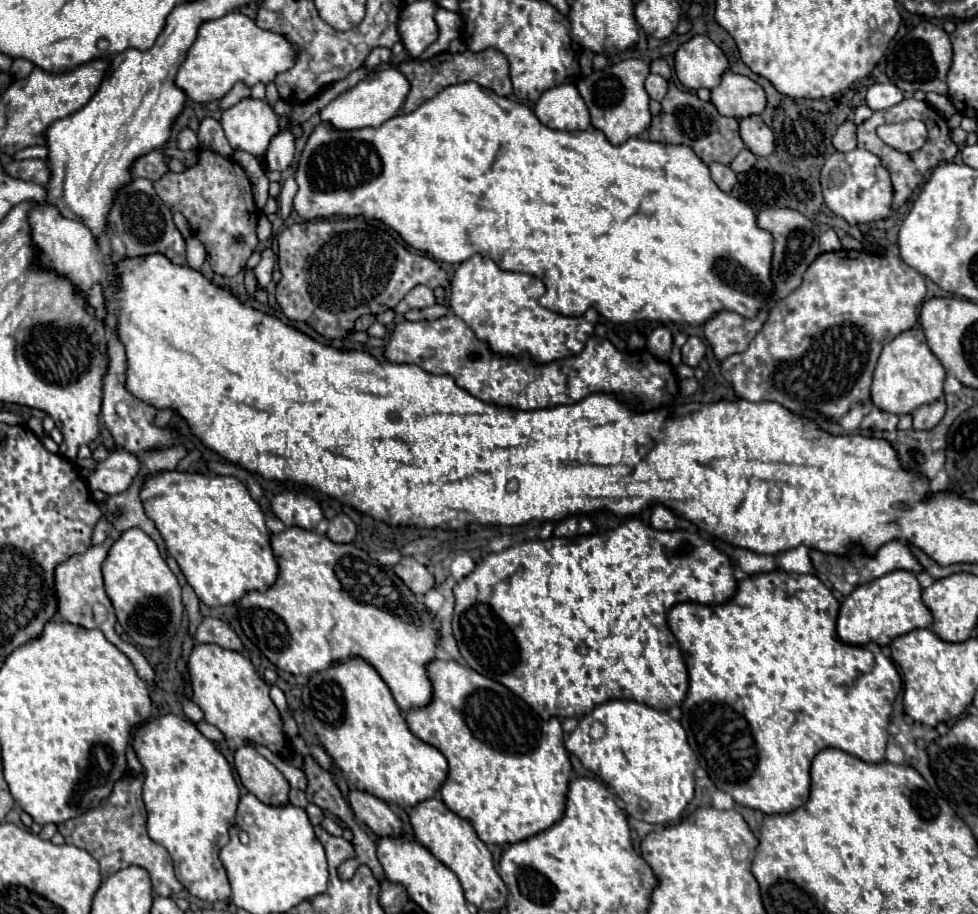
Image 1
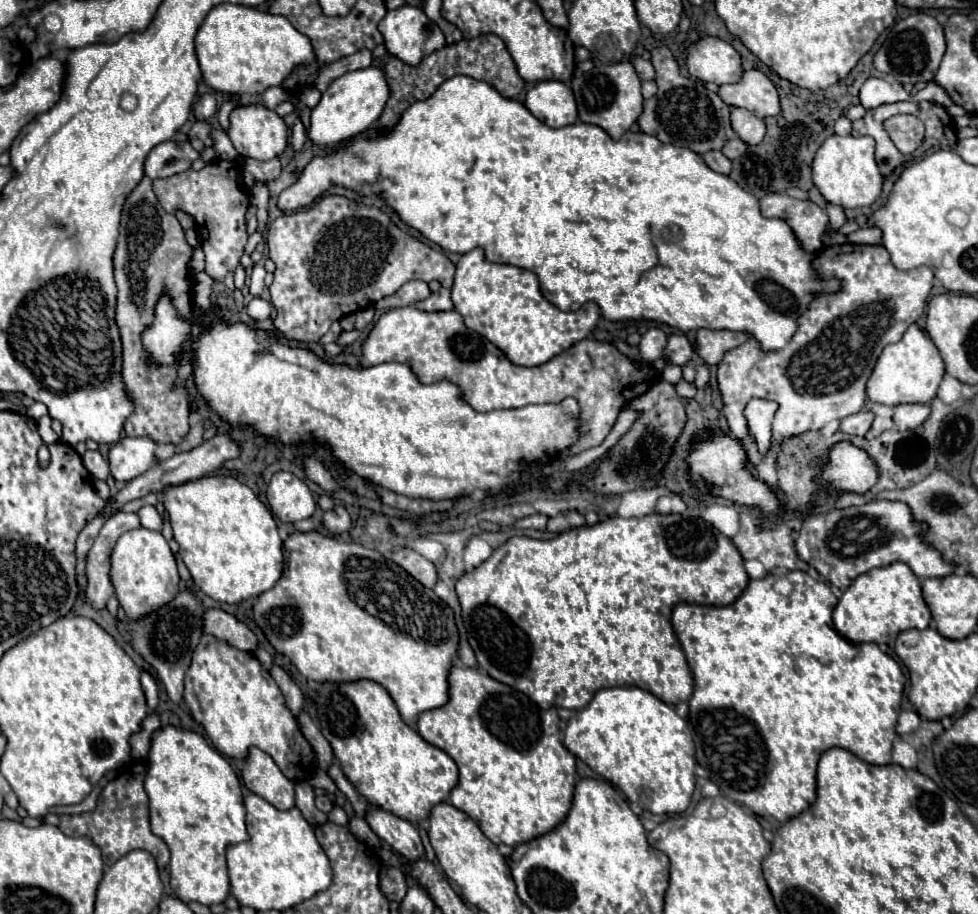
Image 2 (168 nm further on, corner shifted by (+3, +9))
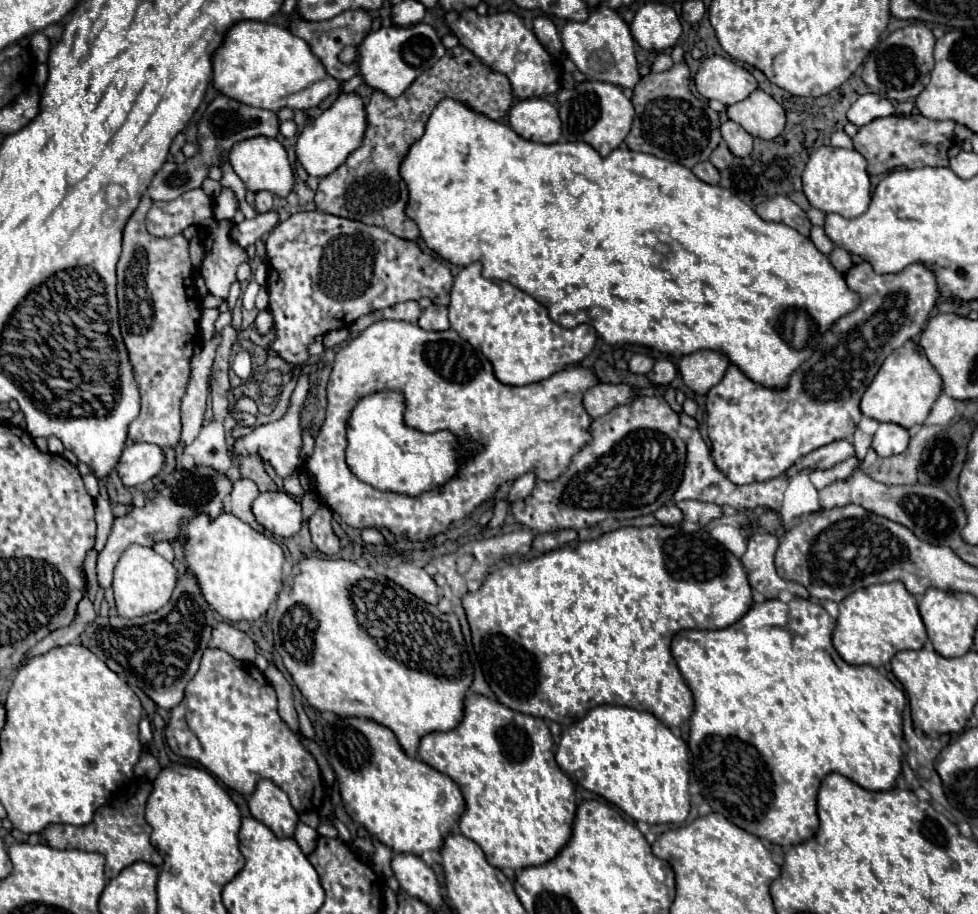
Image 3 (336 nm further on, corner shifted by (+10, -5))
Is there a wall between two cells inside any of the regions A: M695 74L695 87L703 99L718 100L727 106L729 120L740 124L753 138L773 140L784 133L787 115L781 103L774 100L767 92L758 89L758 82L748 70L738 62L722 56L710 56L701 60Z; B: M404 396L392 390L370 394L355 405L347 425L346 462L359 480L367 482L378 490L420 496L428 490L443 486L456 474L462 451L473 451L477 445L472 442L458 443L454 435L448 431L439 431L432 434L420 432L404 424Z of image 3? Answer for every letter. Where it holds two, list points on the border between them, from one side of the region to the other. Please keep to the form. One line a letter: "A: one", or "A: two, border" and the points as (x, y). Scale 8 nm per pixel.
A: two, border (757, 89), (744, 99), (731, 103), (727, 107)
B: one

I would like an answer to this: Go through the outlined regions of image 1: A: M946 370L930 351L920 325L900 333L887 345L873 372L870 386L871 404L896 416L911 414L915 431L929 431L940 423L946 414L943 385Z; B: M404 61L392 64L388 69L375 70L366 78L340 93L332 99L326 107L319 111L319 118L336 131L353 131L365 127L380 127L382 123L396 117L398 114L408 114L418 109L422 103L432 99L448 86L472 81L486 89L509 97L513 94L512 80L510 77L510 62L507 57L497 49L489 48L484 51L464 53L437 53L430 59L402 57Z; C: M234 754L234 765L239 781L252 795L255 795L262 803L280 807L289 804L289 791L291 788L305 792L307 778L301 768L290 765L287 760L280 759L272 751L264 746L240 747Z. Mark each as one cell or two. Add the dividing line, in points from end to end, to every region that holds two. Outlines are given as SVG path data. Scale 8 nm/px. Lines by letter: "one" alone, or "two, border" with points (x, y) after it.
A: two, border (942, 398), (918, 406), (910, 413)
B: two, border (396, 65), (396, 69), (408, 82), (408, 92), (401, 105), (401, 113)
C: two, border (256, 747), (277, 768), (291, 787)

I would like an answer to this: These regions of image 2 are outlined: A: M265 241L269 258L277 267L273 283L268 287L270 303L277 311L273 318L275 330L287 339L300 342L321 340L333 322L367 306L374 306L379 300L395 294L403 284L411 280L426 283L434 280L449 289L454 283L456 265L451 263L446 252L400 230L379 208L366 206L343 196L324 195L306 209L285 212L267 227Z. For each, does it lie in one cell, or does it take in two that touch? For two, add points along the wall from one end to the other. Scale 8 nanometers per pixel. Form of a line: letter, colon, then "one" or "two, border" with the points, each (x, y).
A: one

